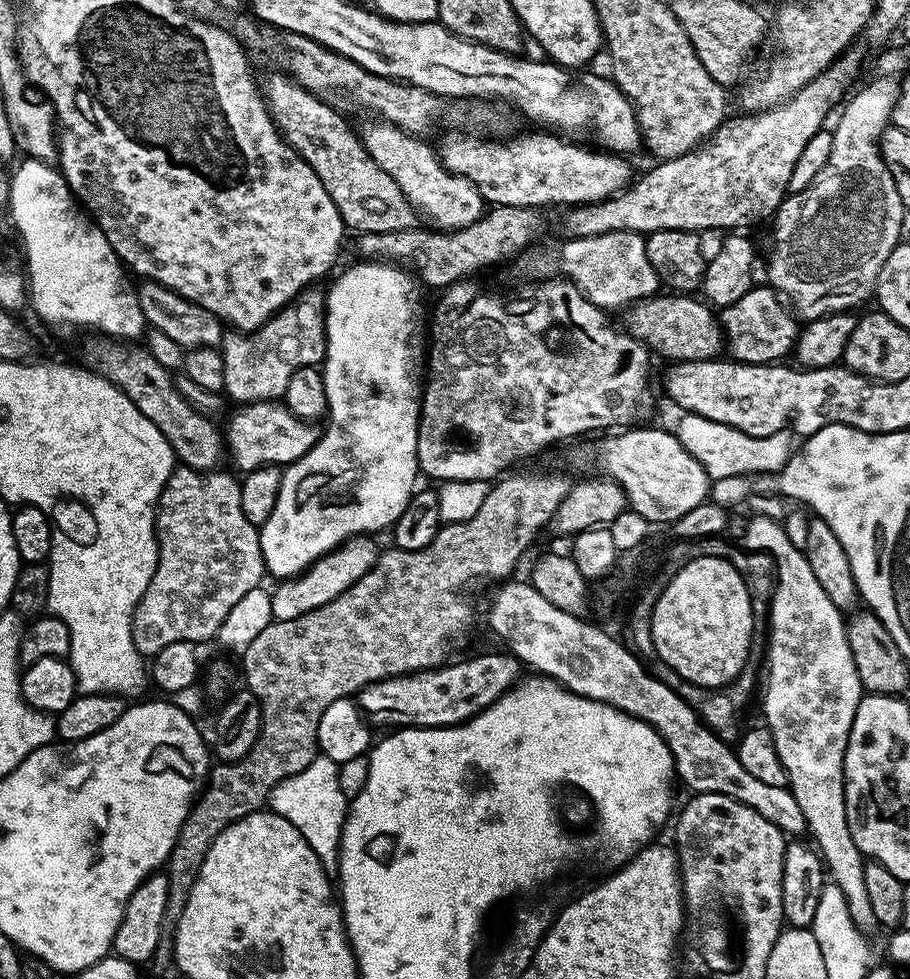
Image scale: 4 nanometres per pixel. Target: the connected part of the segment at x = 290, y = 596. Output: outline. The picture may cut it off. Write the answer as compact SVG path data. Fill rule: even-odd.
M355 537L345 545L340 545L335 551L329 552L322 559L318 559L304 573L297 577L283 581L282 586L271 593L272 617L278 621L293 621L294 618L302 614L309 613L310 610L318 606L325 605L326 602L333 601L339 594L345 592L369 569L376 564L380 553L373 537Z

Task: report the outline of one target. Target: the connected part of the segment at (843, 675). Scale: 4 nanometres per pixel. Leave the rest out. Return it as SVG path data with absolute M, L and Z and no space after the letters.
M753 515L753 520L744 528L743 547L749 552L759 552L772 557L774 565L774 591L772 594L772 602L770 605L770 635L768 638L768 647L766 649L766 672L768 668L768 685L764 688L764 720L769 734L772 736L772 745L776 747L784 774L786 777L787 787L794 794L794 798L798 802L798 806L804 814L804 822L807 829L811 832L815 845L824 861L824 867L827 875L830 877L831 883L837 884L842 890L842 894L846 898L846 906L850 910L850 918L856 923L857 928L861 930L875 929L877 927L874 918L874 910L870 906L870 898L866 894L866 882L864 881L865 857L860 855L858 846L854 842L854 838L850 834L850 826L846 818L846 798L844 797L844 755L846 754L846 746L850 738L850 730L854 722L854 714L860 705L860 697L865 695L866 689L860 685L858 678L858 670L854 666L854 654L850 654L850 642L848 641L848 630L846 627L845 617L842 615L841 609L834 606L834 602L830 602L830 598L826 594L826 590L822 590L822 585L818 583L818 578L814 578L814 570L810 570L810 562L806 559L803 551L797 546L790 543L790 538L786 538L784 533L784 525L779 520L772 520L769 517Z

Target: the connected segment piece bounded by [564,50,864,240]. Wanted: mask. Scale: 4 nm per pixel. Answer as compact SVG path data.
M845 51L821 76L815 76L805 88L795 92L783 104L767 108L765 112L739 114L733 120L732 117L725 119L700 147L673 160L656 162L640 181L637 179L609 200L569 207L564 216L565 237L568 240L581 240L611 232L647 234L658 230L686 230L704 234L707 228L744 230L747 229L747 224L756 224L767 216L769 219L784 201L784 197L789 195L790 174L794 174L794 166L801 157L802 150L806 150L806 142L810 142L810 138L814 138L814 134L825 127L824 119L827 118L828 111L849 95L848 87L855 82L856 75L860 72L860 63L864 60L862 53L852 51Z

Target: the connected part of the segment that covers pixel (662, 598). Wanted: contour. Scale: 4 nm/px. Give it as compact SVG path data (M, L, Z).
M703 556L697 560L691 560L686 566L682 566L676 572L673 572L670 579L661 587L659 596L656 597L656 605L652 607L652 637L654 638L654 646L659 663L664 663L665 669L677 672L683 680L688 680L691 684L698 684L702 688L709 690L720 690L723 684L728 684L737 679L744 663L748 661L752 650L752 627L754 626L754 618L752 617L752 607L750 606L750 594L746 582L742 578L742 574L738 570L734 570L734 566L730 562L726 562L717 556Z

